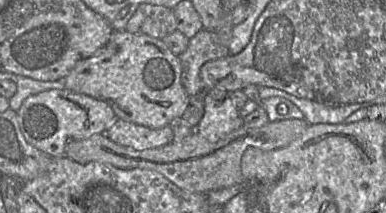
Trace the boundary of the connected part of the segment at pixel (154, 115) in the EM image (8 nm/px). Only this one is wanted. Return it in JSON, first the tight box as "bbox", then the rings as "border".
{"bbox":[63,30,189,128],"border":[[[126,30],[114,31],[108,42],[94,55],[79,61],[63,79],[67,90],[106,101],[120,120],[149,128],[163,128],[179,121],[189,98],[181,82],[179,56],[173,54],[163,39]]]}

